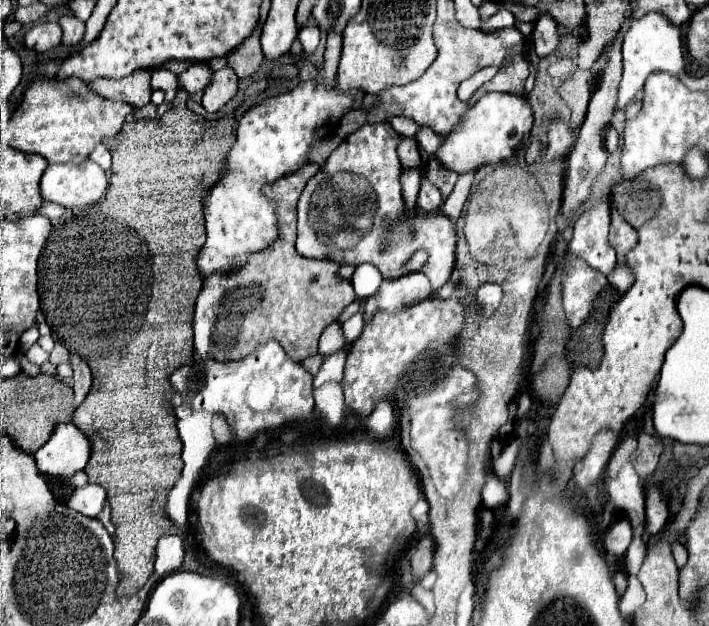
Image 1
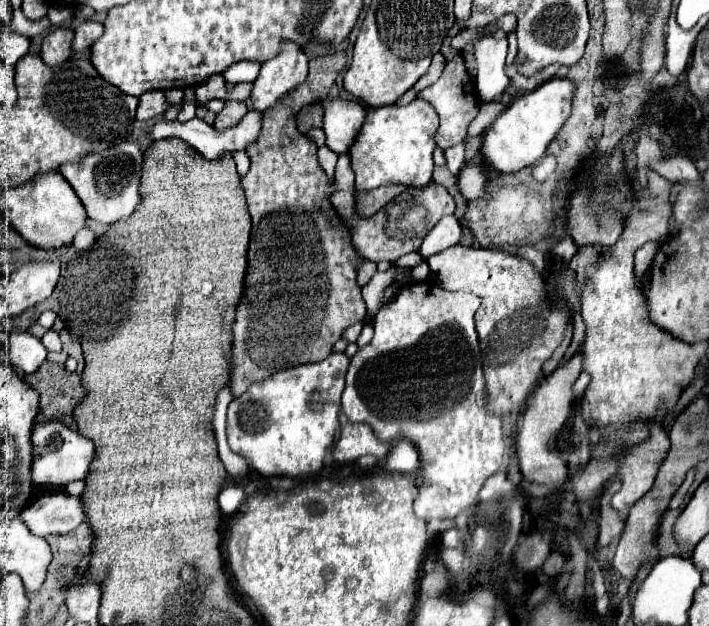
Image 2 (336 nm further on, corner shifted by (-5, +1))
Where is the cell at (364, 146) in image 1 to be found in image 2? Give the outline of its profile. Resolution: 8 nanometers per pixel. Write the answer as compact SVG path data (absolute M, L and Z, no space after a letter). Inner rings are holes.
M415 98L407 106L369 108L365 124L349 148L351 170L355 172L355 190L365 194L387 182L423 188L431 182L435 132L439 126L437 112L429 102Z

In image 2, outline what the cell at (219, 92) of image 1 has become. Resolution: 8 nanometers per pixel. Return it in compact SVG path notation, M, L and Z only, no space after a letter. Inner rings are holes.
M225 100L225 106L223 110L217 114L215 118L215 128L217 130L225 130L225 128L231 128L235 126L247 112L247 106L245 102L237 102L237 100Z

